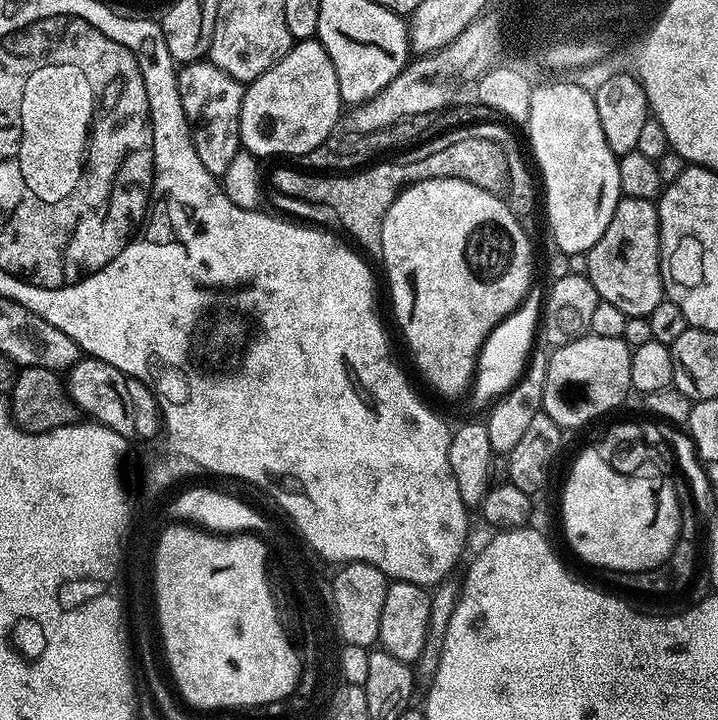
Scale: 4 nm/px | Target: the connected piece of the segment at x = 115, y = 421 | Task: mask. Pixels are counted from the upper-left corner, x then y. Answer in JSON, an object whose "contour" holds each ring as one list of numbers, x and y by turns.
{"contour":[[82,358,67,373,66,387,73,404,85,417,127,437,139,430,144,418,144,404,148,389,143,382,126,375,122,370,95,358]]}

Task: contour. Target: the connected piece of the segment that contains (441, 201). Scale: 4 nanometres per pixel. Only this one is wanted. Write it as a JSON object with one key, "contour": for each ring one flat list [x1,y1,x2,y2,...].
{"contour":[[436,178,435,180,423,180,417,184,411,184,386,210,382,222,382,246,380,247,379,259,384,260,384,272,388,275,388,288,392,291,392,312,396,315,396,324,400,327,400,332,404,335,409,350,412,351,412,360,416,363,417,370,442,395,456,396,459,392,465,391,464,393,467,393,469,391,477,373,476,362,479,358,480,348,487,342,487,336,523,303,529,288,534,284,534,279,532,279,532,244,528,240,531,240,529,233,522,230,514,213,497,193,478,190,478,186,456,178]]}

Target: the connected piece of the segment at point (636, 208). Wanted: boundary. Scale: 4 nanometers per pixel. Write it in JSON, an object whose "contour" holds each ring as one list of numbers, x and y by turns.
{"contour":[[629,196,620,199,614,210,614,218,610,218,610,226,606,226,602,238,598,238,598,242,594,242,588,256,588,281,594,286,594,290,600,295,601,300,618,306,618,310,622,310,622,314,629,317,643,316,646,318,652,313,654,306,658,306,658,302,665,299,664,283,660,273,660,214,653,201]]}

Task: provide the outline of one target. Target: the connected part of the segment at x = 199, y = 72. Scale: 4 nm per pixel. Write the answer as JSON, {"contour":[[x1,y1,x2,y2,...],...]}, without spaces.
{"contour":[[207,59,197,60,194,64,183,65,177,71,176,85,180,91,180,101,184,116,188,120,188,127,192,130,194,150,198,150,198,158,206,170,217,178,222,178,226,172,226,166,234,160,234,154,242,151,240,142,240,115,242,114,242,98,244,97,245,85,234,79,230,74,218,70]]}

